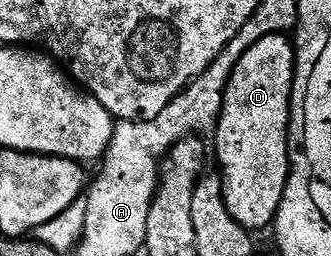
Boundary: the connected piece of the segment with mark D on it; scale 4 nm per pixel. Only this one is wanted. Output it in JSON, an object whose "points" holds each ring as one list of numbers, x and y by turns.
{"points":[[275,34,266,36,266,40,258,40,258,44,254,44,242,60,238,60,228,81,224,107,214,131,216,158,224,165,222,181,226,208,230,208,230,216,234,216,234,220,250,232,257,232,263,226,271,227,284,199,290,173,288,121,292,119,292,81,295,75,296,51,293,43,285,35]]}

